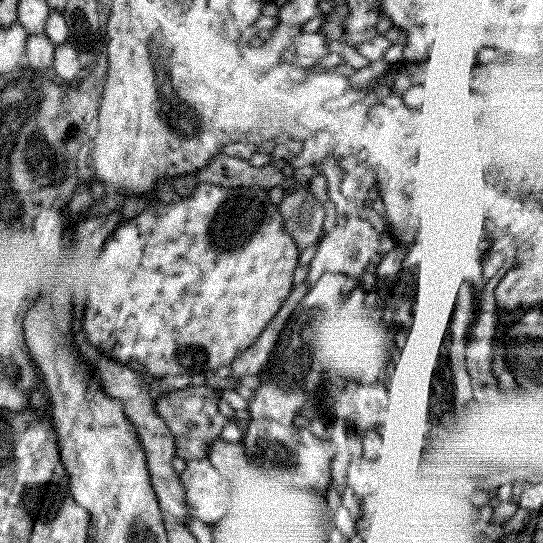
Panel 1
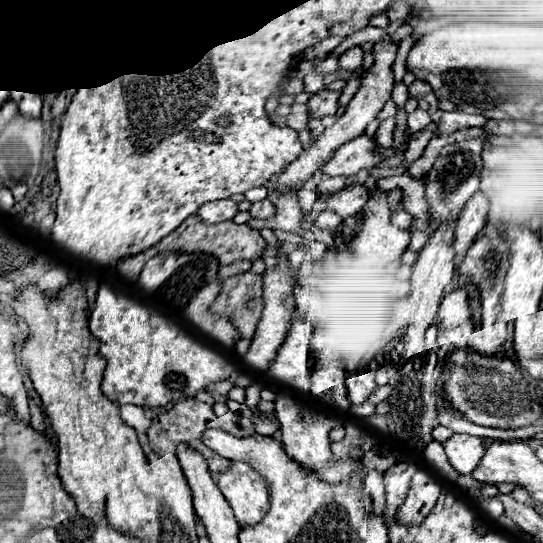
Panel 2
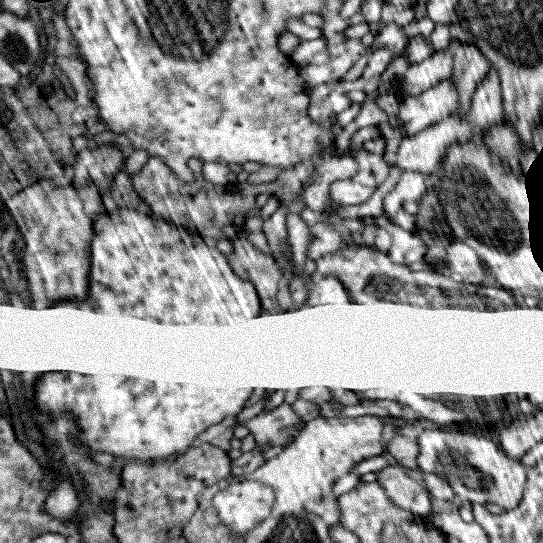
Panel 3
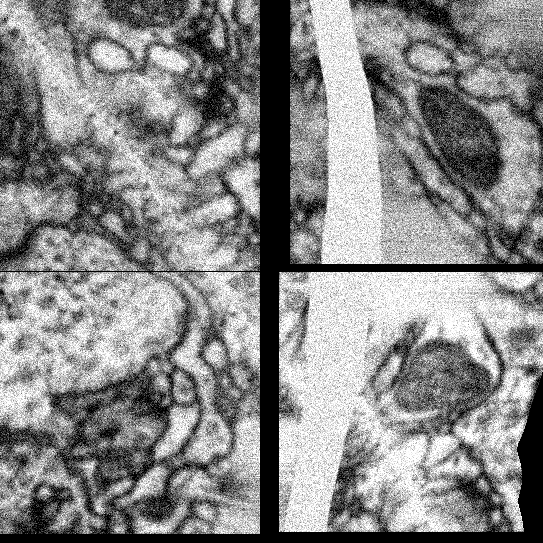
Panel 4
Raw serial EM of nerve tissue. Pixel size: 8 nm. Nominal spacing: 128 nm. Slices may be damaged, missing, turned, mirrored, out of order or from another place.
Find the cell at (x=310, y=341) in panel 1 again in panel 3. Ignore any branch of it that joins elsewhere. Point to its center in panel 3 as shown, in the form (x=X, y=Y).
(x=276, y=427)

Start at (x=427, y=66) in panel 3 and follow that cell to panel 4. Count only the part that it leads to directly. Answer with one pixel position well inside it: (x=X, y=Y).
(x=495, y=155)

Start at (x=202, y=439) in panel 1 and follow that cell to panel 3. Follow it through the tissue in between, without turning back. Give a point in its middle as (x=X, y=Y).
(x=157, y=498)

